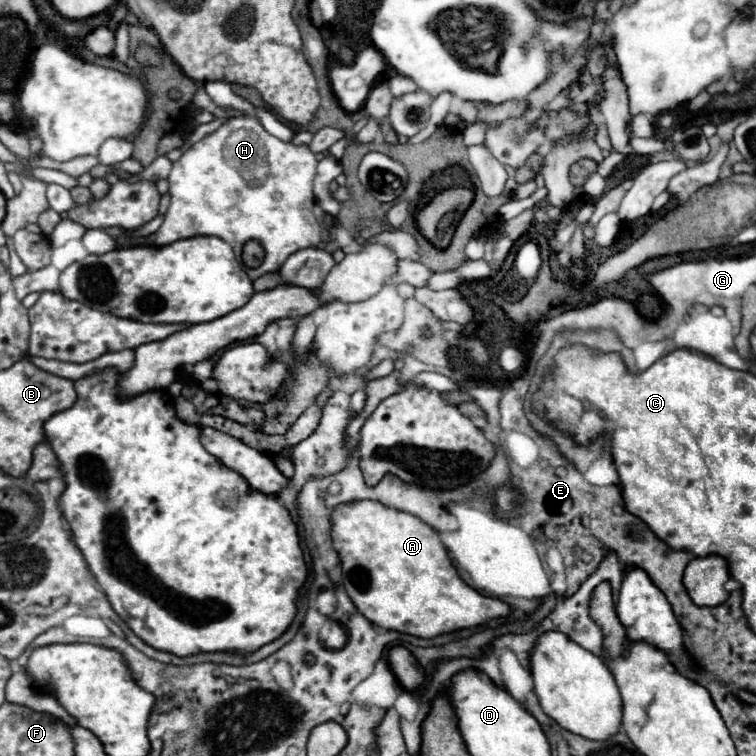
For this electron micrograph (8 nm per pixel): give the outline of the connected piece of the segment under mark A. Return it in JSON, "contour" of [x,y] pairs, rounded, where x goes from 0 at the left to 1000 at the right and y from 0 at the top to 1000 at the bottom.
{"contour":[[[489,660],[450,665],[442,671],[437,687],[439,687],[439,721],[452,745],[455,779],[466,792],[466,798],[471,800],[471,806],[489,824],[497,824],[508,832],[524,832],[548,843],[569,845],[582,837],[630,829],[635,824],[643,824],[646,819],[675,811],[675,803],[667,795],[656,790],[643,790],[630,779],[619,776],[608,766],[579,705],[558,687]]]}

